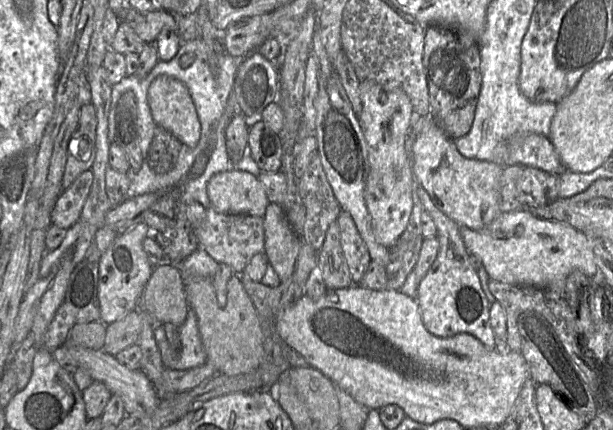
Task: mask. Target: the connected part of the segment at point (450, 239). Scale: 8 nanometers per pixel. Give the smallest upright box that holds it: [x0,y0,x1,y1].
[413,175,496,350]

